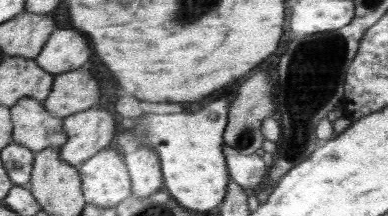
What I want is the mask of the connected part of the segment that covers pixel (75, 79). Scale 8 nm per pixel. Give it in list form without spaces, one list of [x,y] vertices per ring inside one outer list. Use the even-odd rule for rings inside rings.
[[[75,69],[54,77],[53,91],[43,105],[51,114],[65,120],[100,103],[103,99],[99,99],[99,83],[93,79],[91,71]]]

